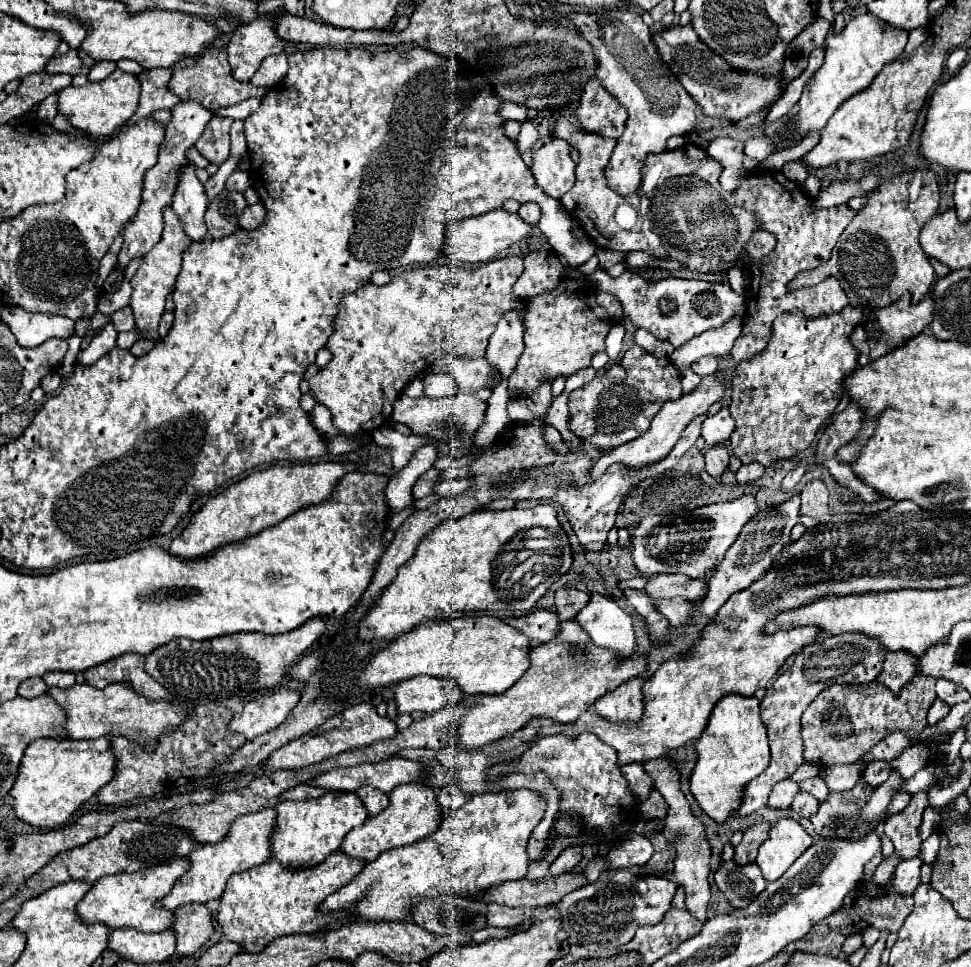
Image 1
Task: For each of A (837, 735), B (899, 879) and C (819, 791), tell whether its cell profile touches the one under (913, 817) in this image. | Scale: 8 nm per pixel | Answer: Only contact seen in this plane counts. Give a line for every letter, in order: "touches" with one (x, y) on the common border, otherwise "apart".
A: apart
B: touches (909, 858)
C: apart

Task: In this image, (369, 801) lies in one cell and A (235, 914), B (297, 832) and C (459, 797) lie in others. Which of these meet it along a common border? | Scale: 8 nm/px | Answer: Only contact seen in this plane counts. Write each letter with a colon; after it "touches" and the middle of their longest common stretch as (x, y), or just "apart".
A: apart
B: touches (362, 803)
C: apart

